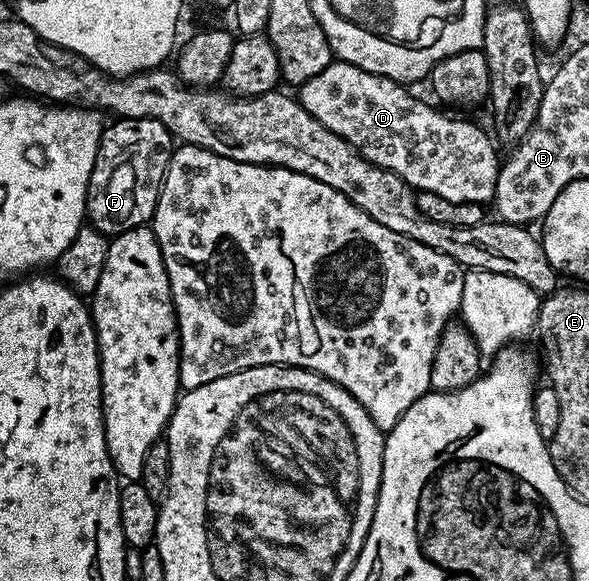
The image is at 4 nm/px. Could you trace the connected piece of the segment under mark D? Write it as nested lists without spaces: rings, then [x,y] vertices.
[[[333,60],[322,72],[299,87],[298,101],[323,127],[342,136],[364,159],[394,172],[415,191],[435,192],[454,203],[491,203],[495,199],[500,167],[500,156],[496,154],[491,135],[488,136],[478,125],[468,120],[452,118],[436,110],[407,90],[405,85],[388,77],[380,77],[356,65]]]

